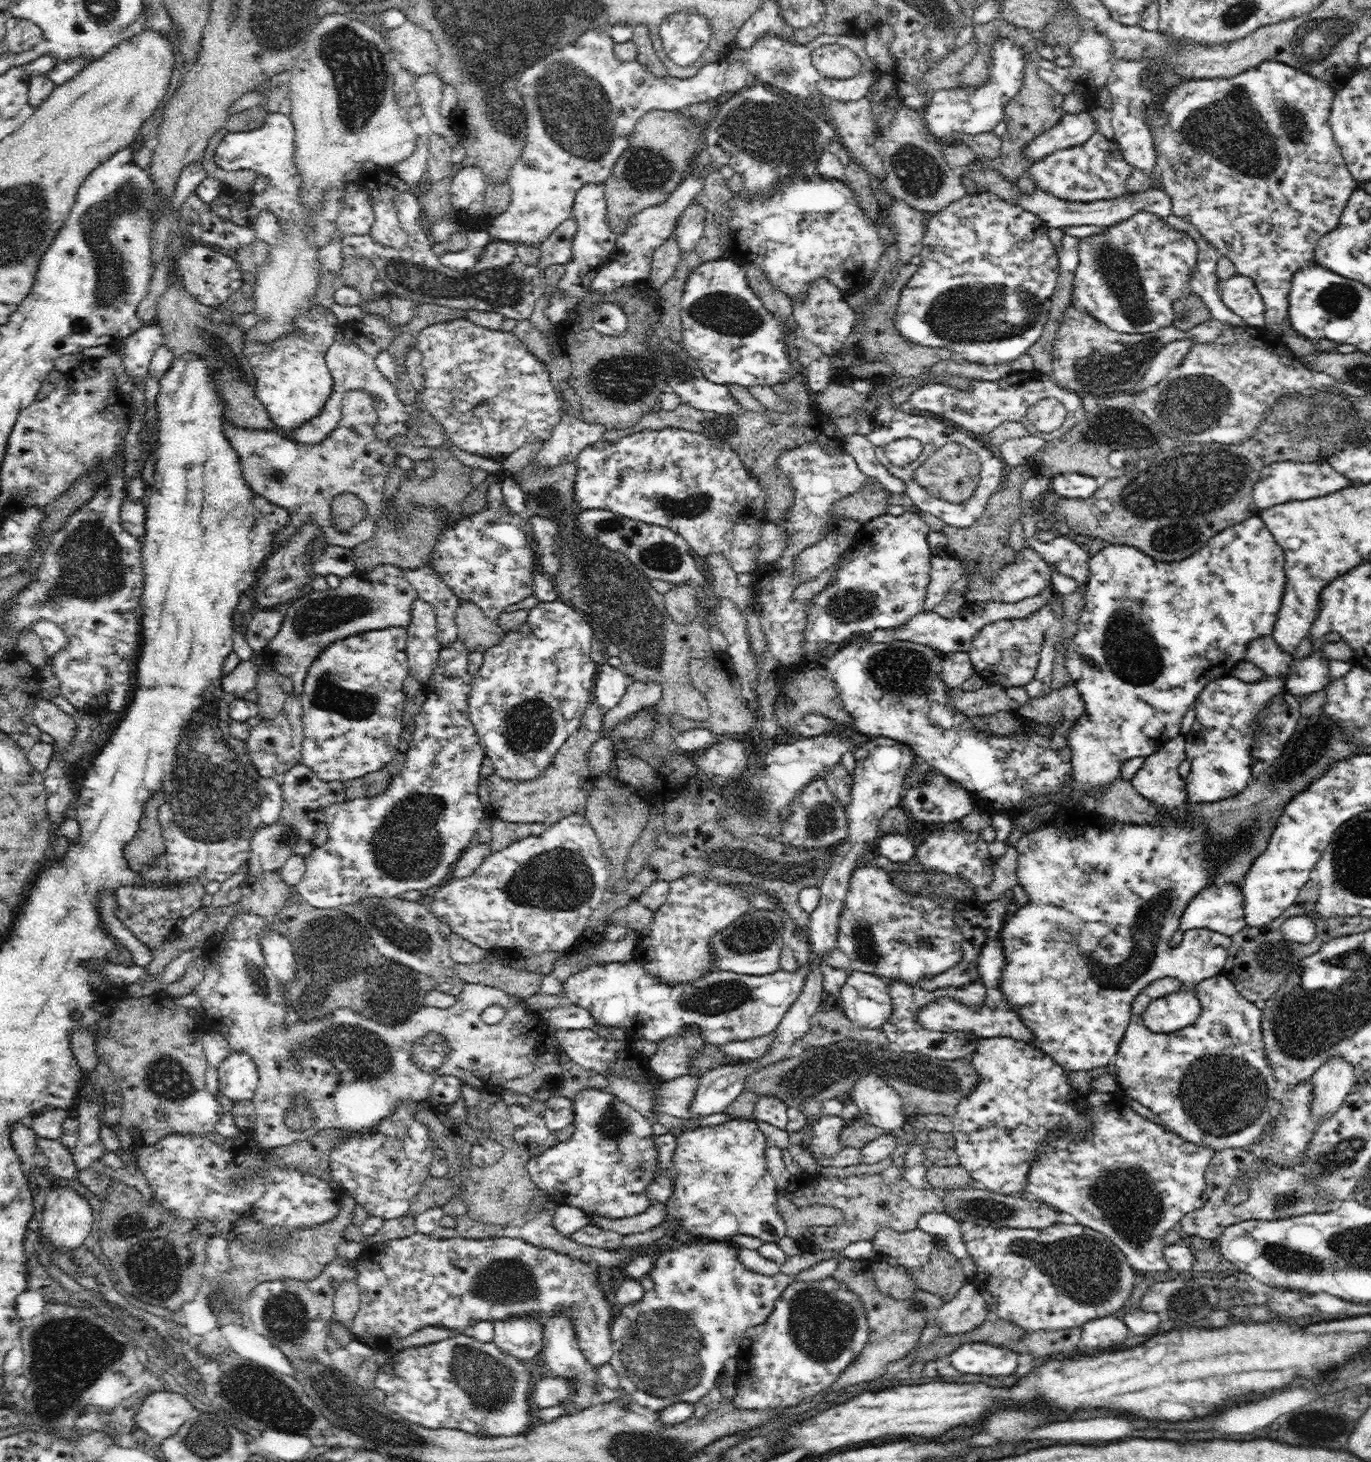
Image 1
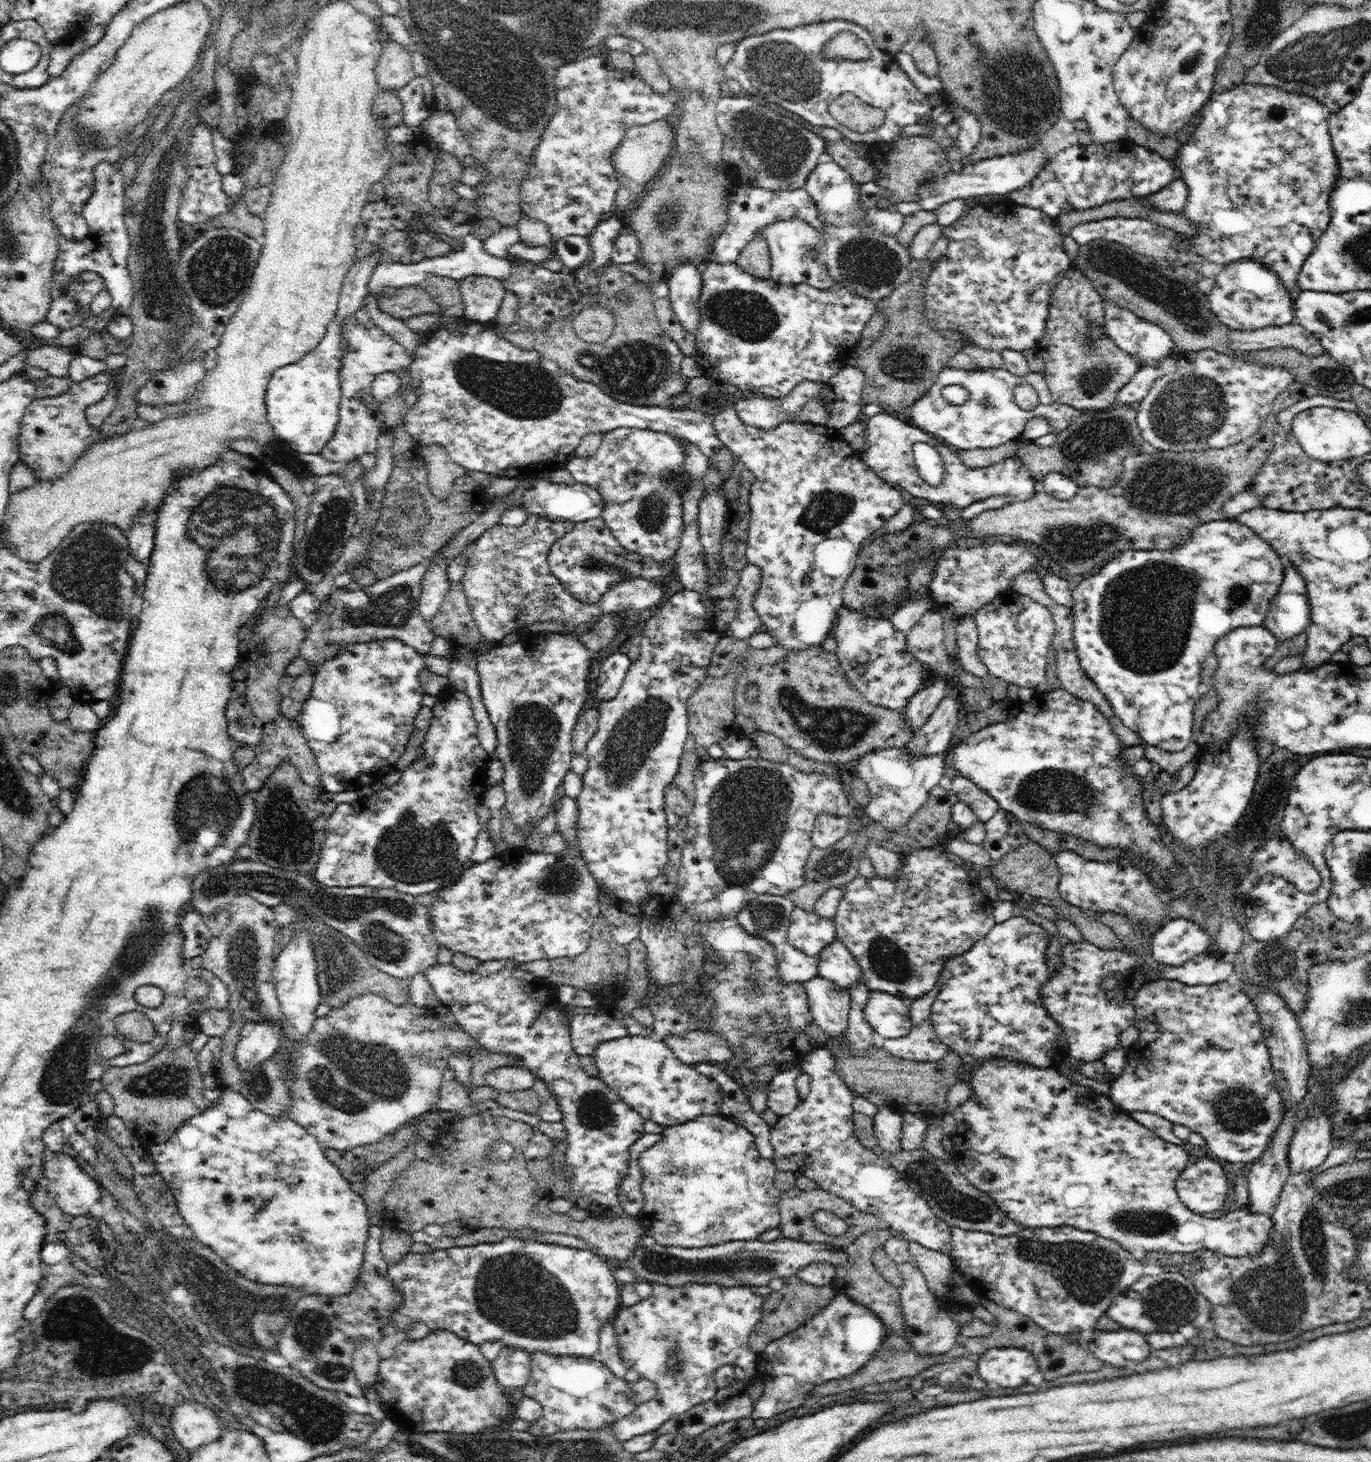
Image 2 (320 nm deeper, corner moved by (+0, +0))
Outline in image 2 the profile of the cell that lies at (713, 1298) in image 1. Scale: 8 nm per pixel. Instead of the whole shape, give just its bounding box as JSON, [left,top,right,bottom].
[612,1283,765,1442]

